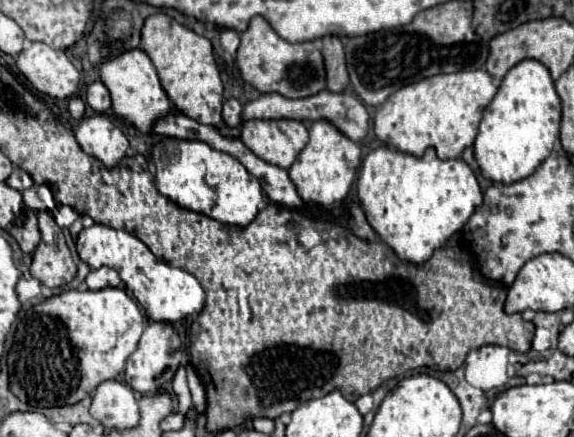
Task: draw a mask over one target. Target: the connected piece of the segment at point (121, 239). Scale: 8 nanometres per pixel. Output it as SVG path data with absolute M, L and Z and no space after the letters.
M95 223L93 227L87 227L79 233L77 253L81 261L85 261L93 269L99 267L115 269L121 281L125 283L127 291L135 295L139 305L145 309L147 317L153 321L175 323L193 313L201 313L201 309L205 307L205 291L193 275L169 267L165 261L159 261L143 241L139 241L135 235L127 231Z

